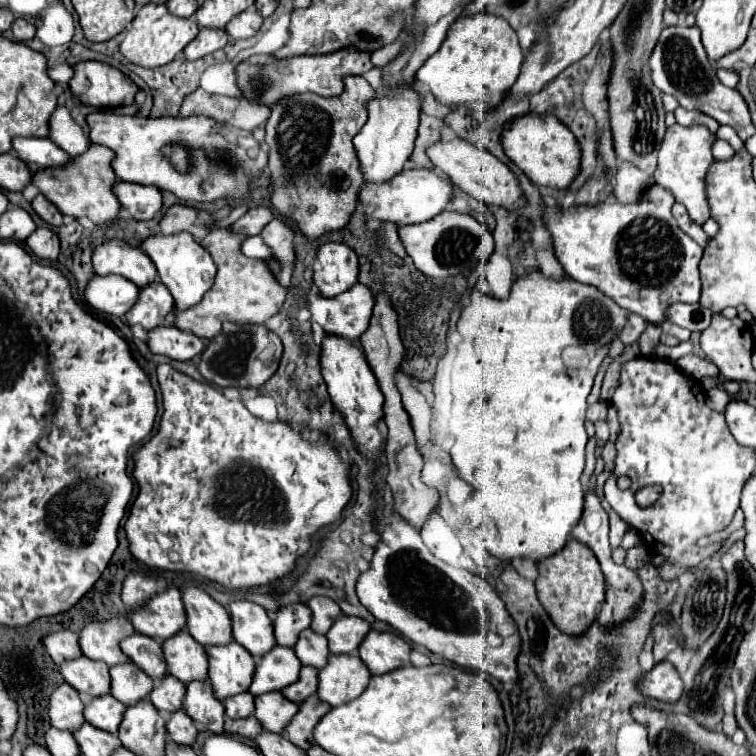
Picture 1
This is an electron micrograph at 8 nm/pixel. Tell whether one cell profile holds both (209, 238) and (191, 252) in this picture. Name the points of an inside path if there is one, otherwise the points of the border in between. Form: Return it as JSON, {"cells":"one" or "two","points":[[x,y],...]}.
{"cells":"two","points":[[161,233],[170,235],[186,231],[195,238],[197,243],[200,243],[208,250],[209,255],[212,255],[213,261],[217,266],[212,286]]}

